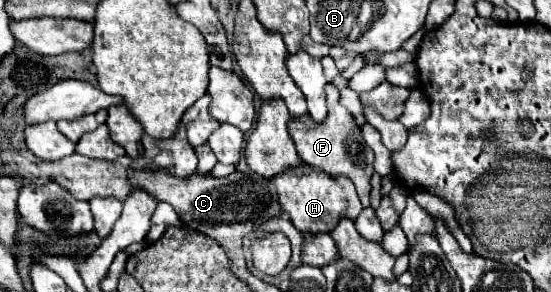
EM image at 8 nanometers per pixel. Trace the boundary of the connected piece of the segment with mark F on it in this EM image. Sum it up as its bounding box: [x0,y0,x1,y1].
[289,84,375,208]

